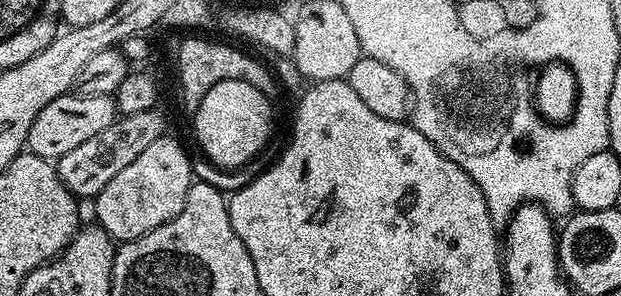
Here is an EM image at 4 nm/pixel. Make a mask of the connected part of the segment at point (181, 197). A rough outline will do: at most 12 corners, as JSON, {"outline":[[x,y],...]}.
{"outline":[[154,140],[94,199],[117,243],[174,220],[192,162]]}

